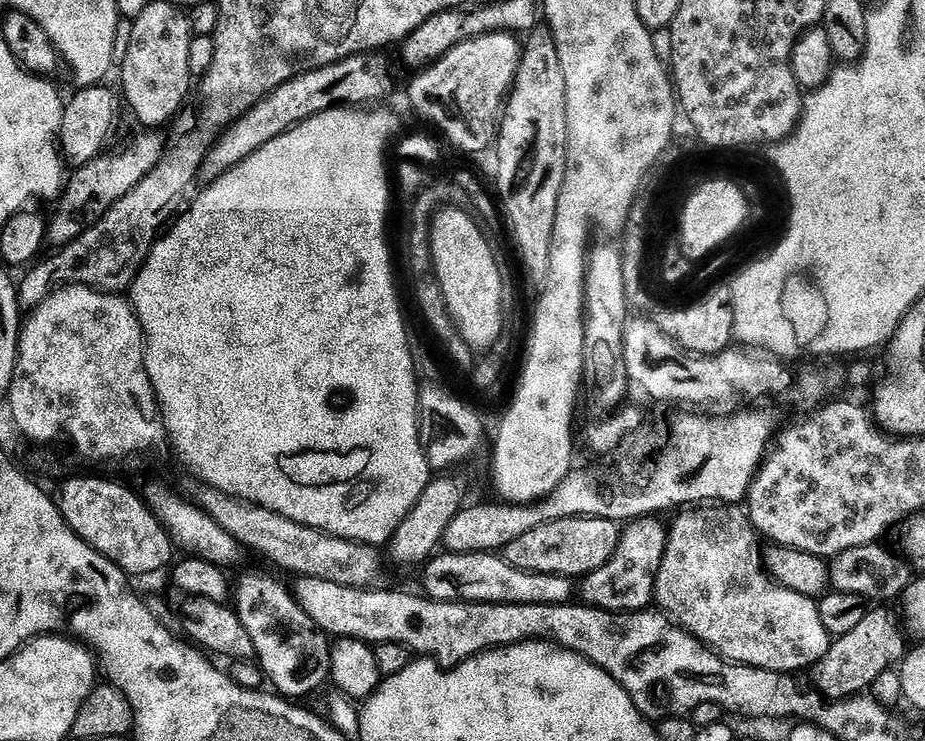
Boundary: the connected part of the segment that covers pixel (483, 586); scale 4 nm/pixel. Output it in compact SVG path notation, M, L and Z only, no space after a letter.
M442 552L422 568L423 593L432 600L452 603L536 604L540 598L538 573L515 568L497 553Z

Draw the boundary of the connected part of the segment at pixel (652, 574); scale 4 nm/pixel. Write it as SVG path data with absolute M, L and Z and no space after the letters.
M644 518L639 522L629 523L621 531L618 550L614 550L610 562L606 562L604 568L599 568L590 577L590 583L600 591L600 596L596 596L593 600L590 600L591 607L602 608L606 612L642 612L653 603L656 593L656 574L660 569L664 550L668 545L668 528L665 525L652 523L656 522Z

